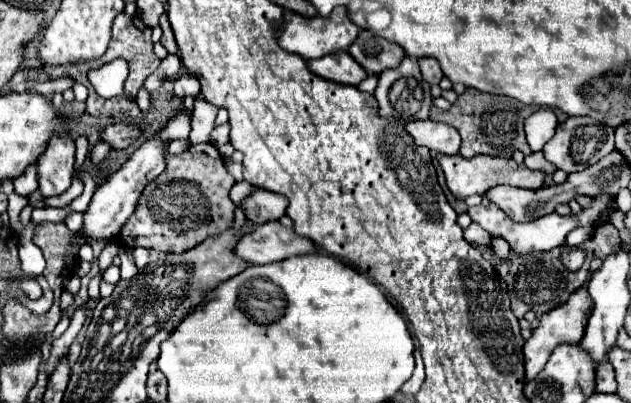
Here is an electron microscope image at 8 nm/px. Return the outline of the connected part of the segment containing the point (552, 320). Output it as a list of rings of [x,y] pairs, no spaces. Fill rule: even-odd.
[[[583,285],[579,291],[575,291],[575,295],[569,297],[567,303],[555,307],[553,311],[549,311],[547,315],[541,317],[539,321],[539,327],[533,329],[533,335],[525,341],[525,347],[523,347],[523,357],[525,357],[525,383],[535,379],[537,373],[545,367],[551,351],[557,347],[557,345],[563,345],[563,343],[579,343],[581,337],[583,337],[583,331],[585,331],[585,325],[587,325],[587,317],[591,315],[591,297],[587,295],[587,287]]]

